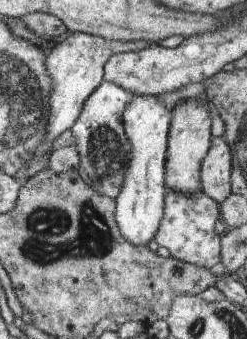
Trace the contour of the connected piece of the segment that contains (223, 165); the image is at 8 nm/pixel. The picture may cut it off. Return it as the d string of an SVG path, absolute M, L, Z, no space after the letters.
M213 137L211 150L207 151L200 166L201 192L216 203L230 196L230 149L223 137Z

